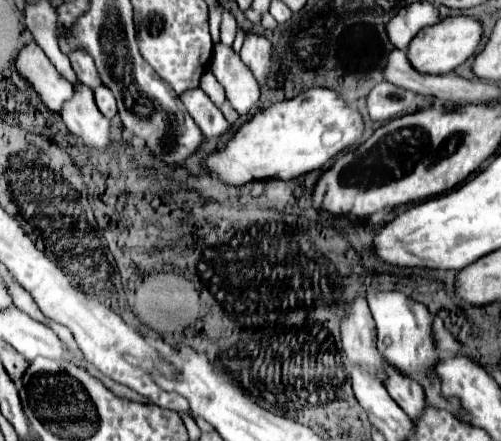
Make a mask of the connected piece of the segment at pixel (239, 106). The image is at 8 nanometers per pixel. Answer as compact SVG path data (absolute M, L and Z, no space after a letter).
M215 45L211 71L217 81L223 85L227 101L239 115L247 115L253 105L259 101L259 85L253 73L243 65L239 55L227 45Z

